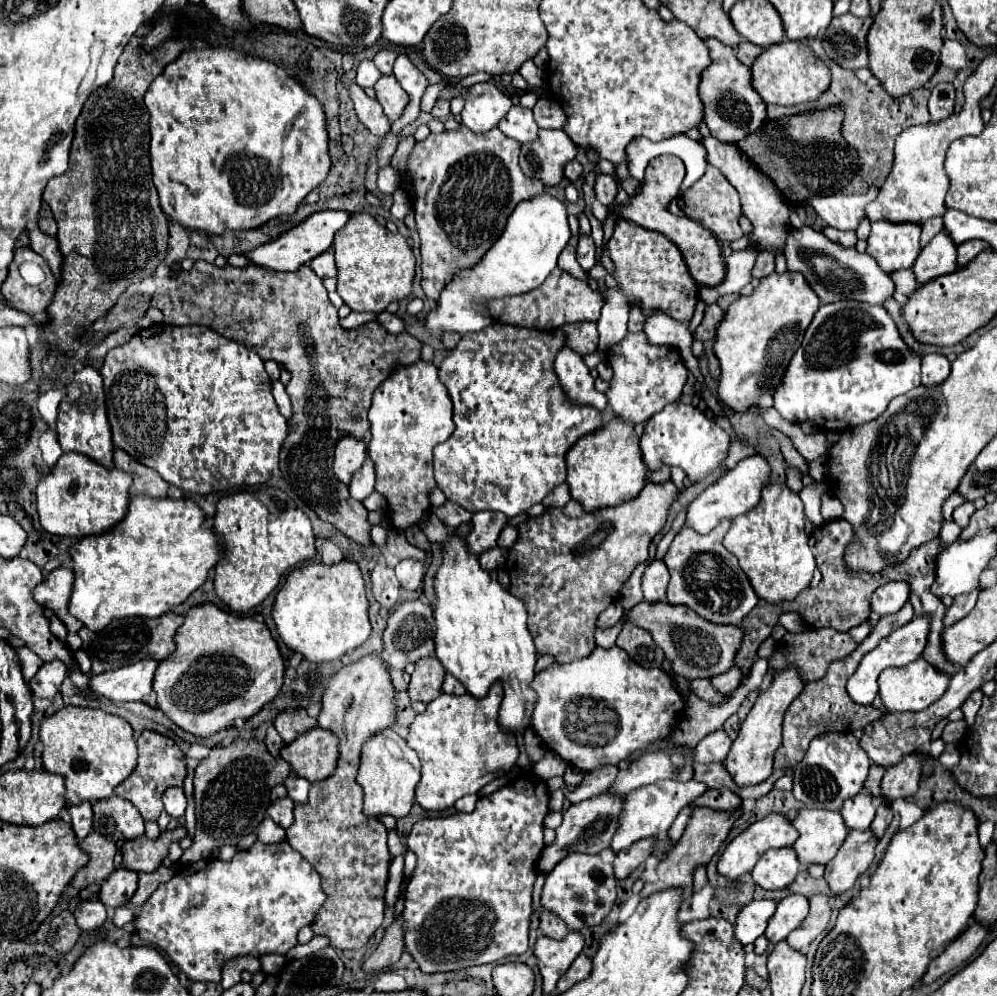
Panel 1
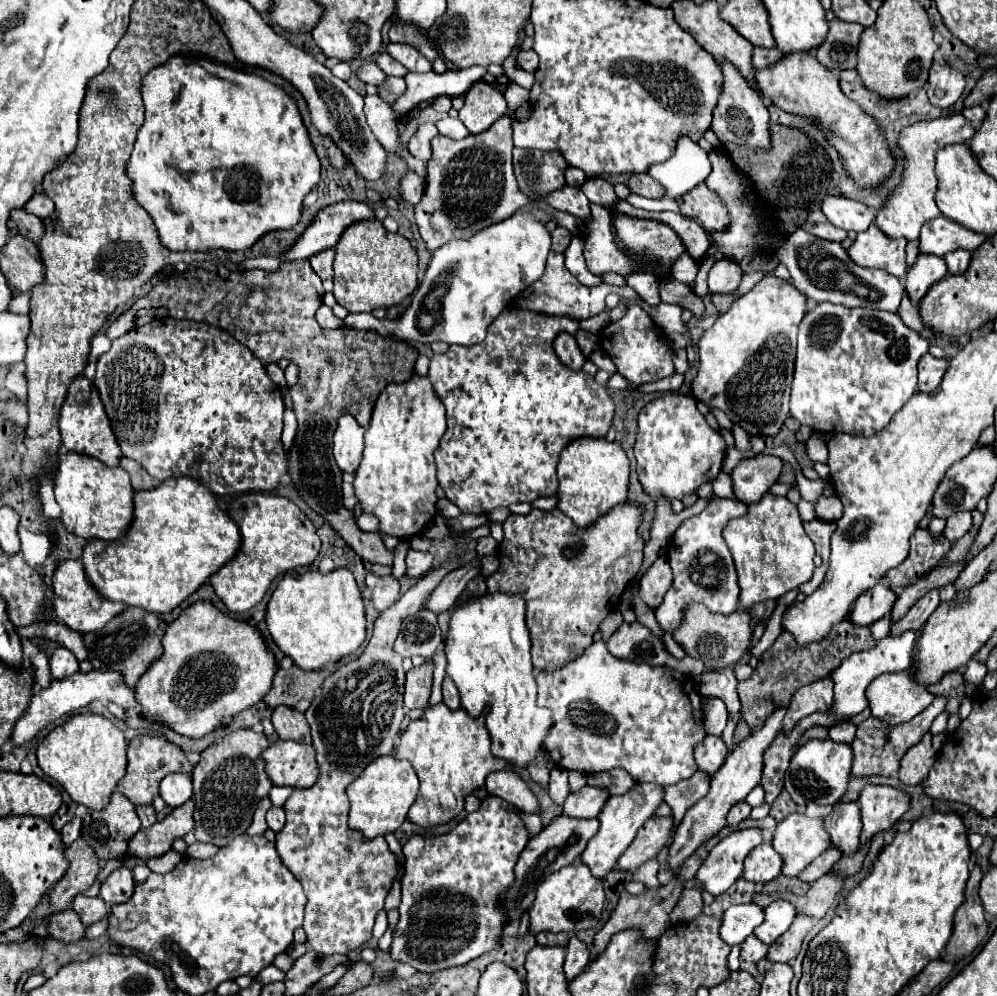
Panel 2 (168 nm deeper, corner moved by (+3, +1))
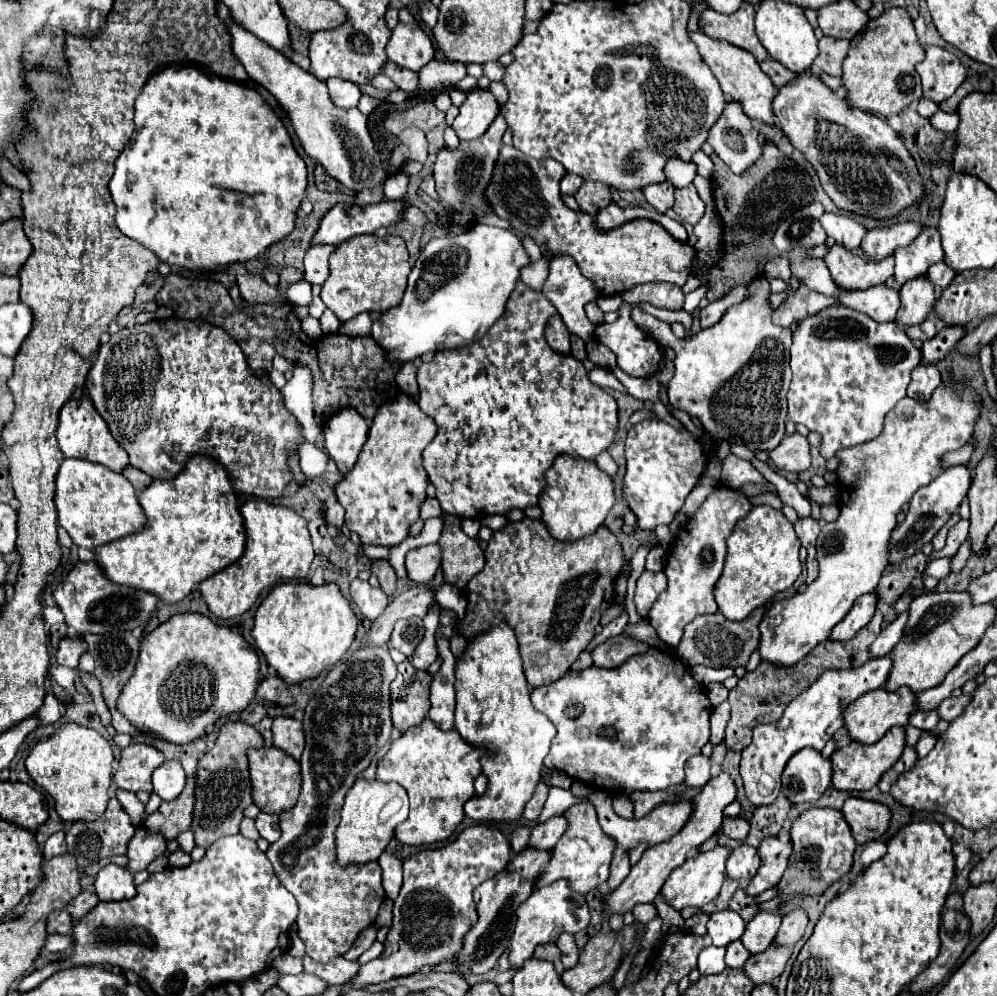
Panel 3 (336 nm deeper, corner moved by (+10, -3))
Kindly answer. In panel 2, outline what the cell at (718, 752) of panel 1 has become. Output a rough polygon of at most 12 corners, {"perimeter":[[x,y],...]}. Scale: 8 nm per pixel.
{"perimeter":[[706,735],[694,751],[700,771],[714,775],[726,759],[720,737]]}

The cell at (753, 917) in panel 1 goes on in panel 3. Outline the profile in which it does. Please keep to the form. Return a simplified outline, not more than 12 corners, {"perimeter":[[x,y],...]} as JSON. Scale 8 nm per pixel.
{"perimeter":[[725,909],[709,917],[707,935],[727,947],[745,931],[739,913]]}

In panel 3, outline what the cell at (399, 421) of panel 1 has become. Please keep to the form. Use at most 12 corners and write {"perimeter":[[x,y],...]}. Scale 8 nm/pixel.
{"perimeter":[[407,393],[377,409],[335,487],[361,543],[399,545],[429,485],[433,419]]}

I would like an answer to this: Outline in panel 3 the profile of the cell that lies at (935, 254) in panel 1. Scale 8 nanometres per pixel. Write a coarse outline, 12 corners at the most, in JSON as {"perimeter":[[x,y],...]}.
{"perimeter":[[927,277],[901,287],[897,323],[925,321],[937,301]]}

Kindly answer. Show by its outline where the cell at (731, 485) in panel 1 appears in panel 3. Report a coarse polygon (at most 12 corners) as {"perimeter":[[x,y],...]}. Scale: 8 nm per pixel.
{"perimeter":[[793,433],[769,453],[783,471],[811,465],[807,437]]}

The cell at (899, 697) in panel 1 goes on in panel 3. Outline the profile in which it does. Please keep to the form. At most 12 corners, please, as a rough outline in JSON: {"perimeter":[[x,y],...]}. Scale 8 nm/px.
{"perimeter":[[909,687],[867,691],[845,709],[859,743],[879,741],[907,725],[917,707]]}

